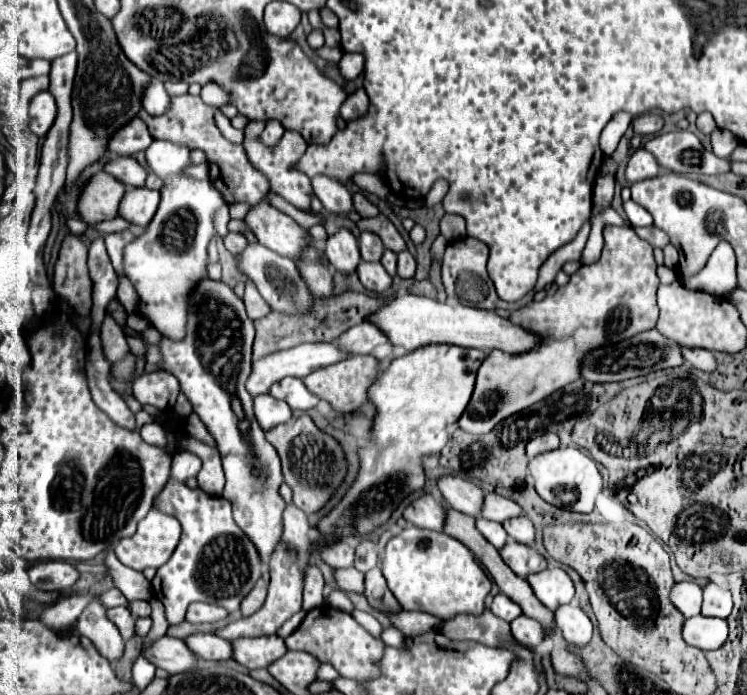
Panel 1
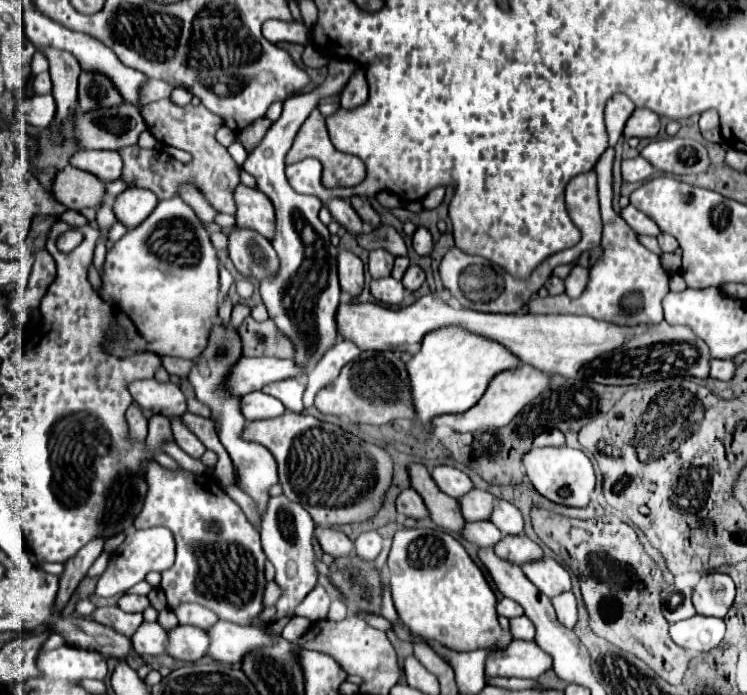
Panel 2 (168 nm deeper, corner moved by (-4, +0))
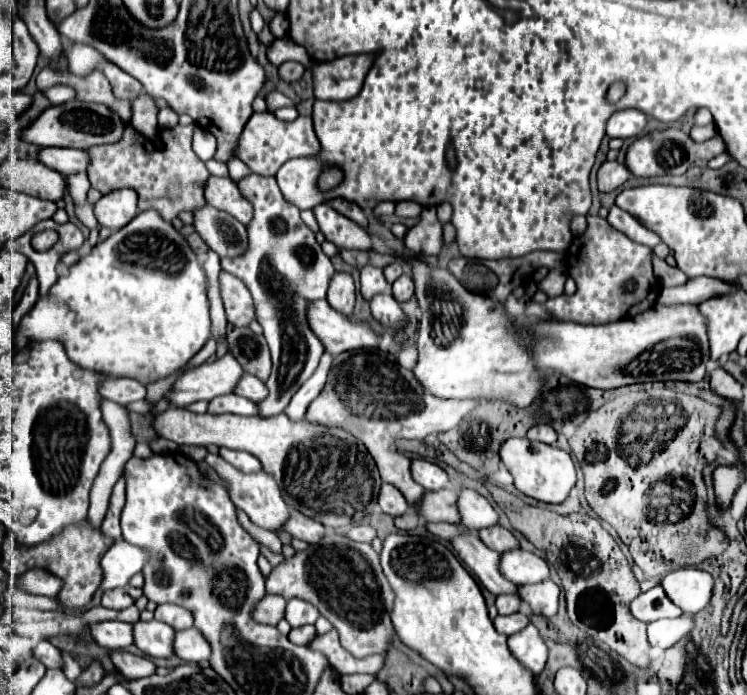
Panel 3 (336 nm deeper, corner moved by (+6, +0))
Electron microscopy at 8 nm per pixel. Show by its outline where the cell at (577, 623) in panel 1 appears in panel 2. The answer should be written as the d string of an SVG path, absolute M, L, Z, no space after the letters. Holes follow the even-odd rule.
M566 592L566 594L560 594L560 596L554 596L552 598L552 604L556 608L556 616L558 620L566 626L566 628L574 628L576 622L578 622L578 604L576 604L576 598L572 592Z

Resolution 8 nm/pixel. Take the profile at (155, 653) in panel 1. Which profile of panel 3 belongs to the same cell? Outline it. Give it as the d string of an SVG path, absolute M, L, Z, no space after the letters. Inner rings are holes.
M96 622L90 626L90 636L98 646L106 650L124 650L126 646L132 644L132 624L126 622Z

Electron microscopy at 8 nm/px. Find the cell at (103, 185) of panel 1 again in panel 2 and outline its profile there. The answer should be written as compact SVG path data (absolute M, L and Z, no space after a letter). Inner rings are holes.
M66 166L56 174L54 196L68 210L80 212L84 208L98 208L106 198L106 184L90 172Z

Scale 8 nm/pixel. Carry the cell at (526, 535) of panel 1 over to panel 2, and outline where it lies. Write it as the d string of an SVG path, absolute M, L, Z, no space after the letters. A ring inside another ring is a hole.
M498 500L496 508L492 512L492 522L502 530L502 534L512 534L512 536L524 534L522 512L506 500Z

